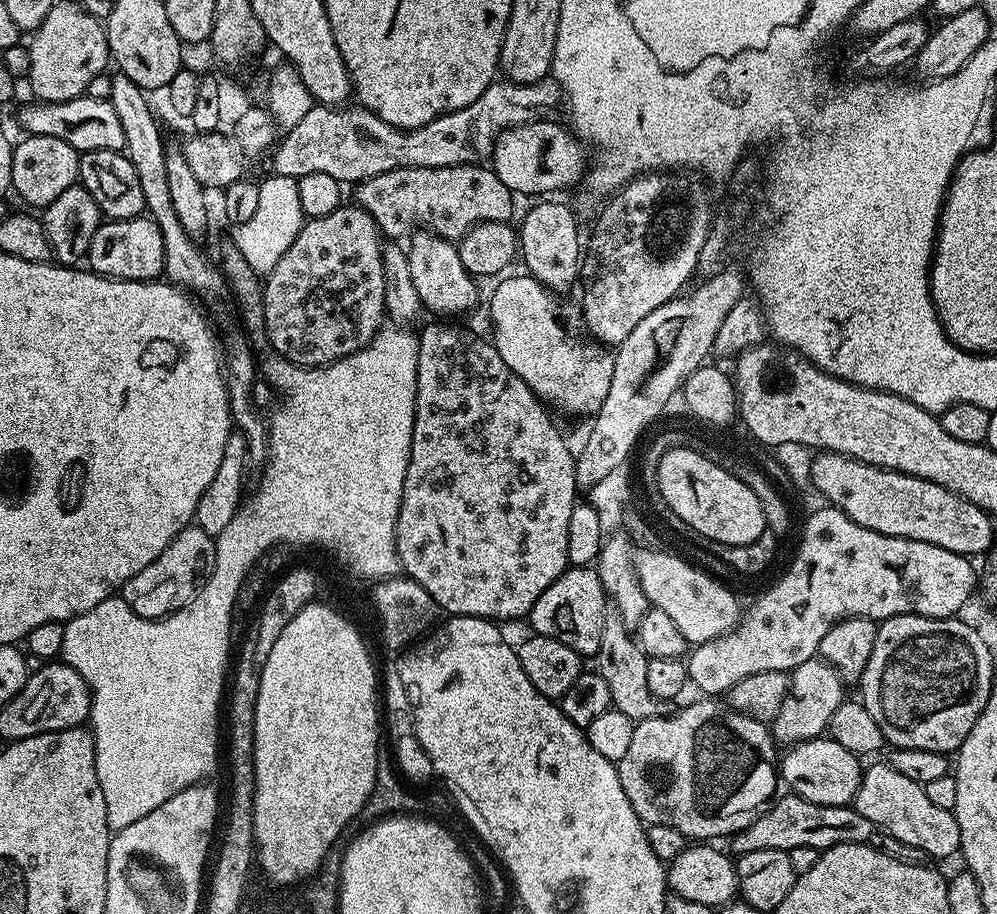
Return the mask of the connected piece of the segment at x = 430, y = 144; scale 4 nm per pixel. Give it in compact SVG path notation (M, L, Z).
M500 78L493 82L478 99L474 102L470 102L470 106L466 106L462 110L454 110L453 112L442 114L421 128L409 128L407 130L390 126L390 122L382 122L382 118L378 118L371 110L363 106L348 108L349 106L329 106L327 104L313 103L312 108L310 110L306 110L306 114L302 118L302 122L298 122L298 126L287 129L287 131L285 131L283 136L279 139L278 145L271 153L271 156L273 155L271 171L278 176L290 176L293 178L299 178L306 174L330 174L330 178L340 181L341 185L355 186L366 178L374 178L378 174L386 174L386 170L394 170L395 168L437 168L438 166L458 166L459 164L475 164L477 162L484 162L491 157L492 147L495 146L496 139L499 138L506 129L516 128L519 124L530 124L533 120L541 119L541 117L545 114L551 113L548 111L550 111L555 104L559 105L561 100L562 93L560 88L556 85L556 81L551 78L545 78L538 82L534 82L533 84L513 84L511 80Z

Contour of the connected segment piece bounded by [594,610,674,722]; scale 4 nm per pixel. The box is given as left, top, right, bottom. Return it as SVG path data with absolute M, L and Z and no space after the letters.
M614 610L605 612L602 622L602 642L594 657L596 663L594 668L602 674L602 678L606 678L606 686L610 686L612 707L626 714L626 718L637 722L669 716L674 710L673 701L658 698L650 692L650 682L646 675L649 659L640 648L635 635L622 622L622 618Z

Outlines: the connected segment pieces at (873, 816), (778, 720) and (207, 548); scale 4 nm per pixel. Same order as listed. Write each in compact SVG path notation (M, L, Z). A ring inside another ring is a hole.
M887 762L863 769L854 806L862 818L870 818L885 836L898 838L906 846L922 850L925 857L956 856L960 851L960 831L953 810L941 810L926 798L923 784L891 768Z
M813 658L802 662L802 666L792 669L788 697L778 710L775 720L771 721L770 731L773 737L784 746L823 737L827 733L830 718L834 718L834 710L838 710L838 706L846 699L844 691L844 681L825 660Z
M188 525L171 540L154 562L123 584L120 597L144 620L164 619L193 599L201 585L208 580L215 564L215 539L198 525Z

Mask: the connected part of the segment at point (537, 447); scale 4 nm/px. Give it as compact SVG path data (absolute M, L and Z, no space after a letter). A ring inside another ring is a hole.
M436 322L440 324L428 324L424 329L419 329L418 339L420 341L420 349L418 350L418 366L416 367L416 413L414 414L414 434L412 435L412 445L410 446L410 462L406 466L406 478L402 486L402 498L400 499L400 509L398 510L398 518L396 519L396 553L400 559L400 567L403 575L418 583L430 594L441 613L453 616L483 616L491 618L493 621L500 620L516 620L519 616L527 617L531 613L534 602L538 602L538 598L542 598L542 590L546 590L546 586L553 584L561 574L570 567L568 555L566 554L566 534L570 527L570 510L574 510L574 506L578 502L578 485L576 482L576 457L573 449L568 449L568 444L564 441L562 433L556 429L551 418L548 417L545 405L530 390L530 386L526 386L526 382L522 382L522 378L518 378L518 374L514 374L514 370L510 370L510 366L506 362L502 362L502 354L498 354L495 344L491 339L475 336L472 332L467 332L464 328L455 328L452 322Z

